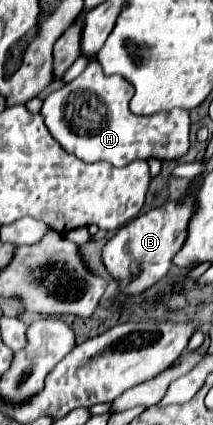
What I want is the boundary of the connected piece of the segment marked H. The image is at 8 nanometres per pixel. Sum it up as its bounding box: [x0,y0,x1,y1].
[42,59,190,167]

